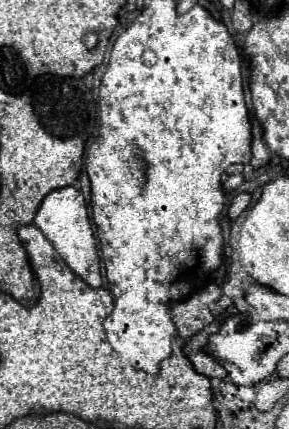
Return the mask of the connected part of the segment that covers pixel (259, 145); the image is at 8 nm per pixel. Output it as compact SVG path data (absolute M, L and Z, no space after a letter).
M258 120L252 122L252 156L254 158L250 160L250 164L254 168L262 168L262 166L266 166L270 162L270 150L262 142L262 126L260 126Z

